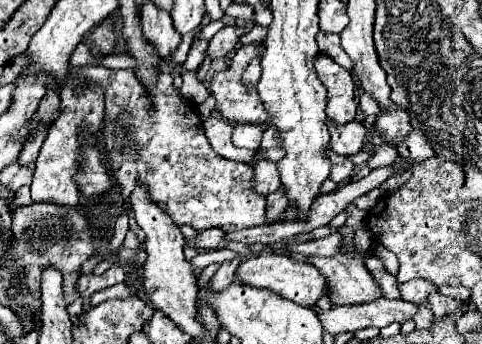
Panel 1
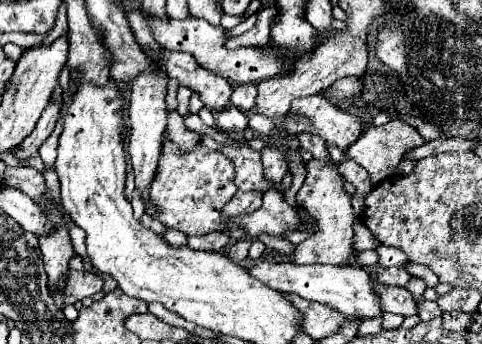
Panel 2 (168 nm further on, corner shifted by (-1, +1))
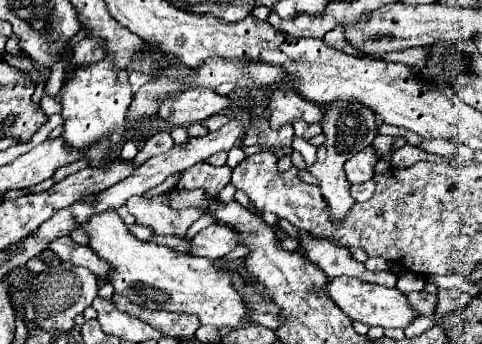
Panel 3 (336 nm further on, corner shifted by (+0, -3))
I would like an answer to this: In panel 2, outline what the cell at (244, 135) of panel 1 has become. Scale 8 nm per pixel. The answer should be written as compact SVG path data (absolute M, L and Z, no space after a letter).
M235 106L221 110L217 118L217 126L227 132L245 132L247 130L247 116L239 112Z

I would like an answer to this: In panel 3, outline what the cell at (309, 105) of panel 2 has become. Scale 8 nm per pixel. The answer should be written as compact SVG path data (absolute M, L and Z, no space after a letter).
M270 90L266 94L266 108L270 108L270 126L280 128L282 124L292 124L294 120L320 122L322 108L310 100L302 100L298 92L290 90Z

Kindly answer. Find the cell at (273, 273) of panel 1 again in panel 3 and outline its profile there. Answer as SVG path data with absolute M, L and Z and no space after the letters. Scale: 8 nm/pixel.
M334 278L328 282L328 296L336 302L336 306L350 316L350 320L360 320L368 326L382 326L382 328L406 328L416 318L418 312L408 304L406 296L398 288L386 288L378 284L368 284L358 278Z

